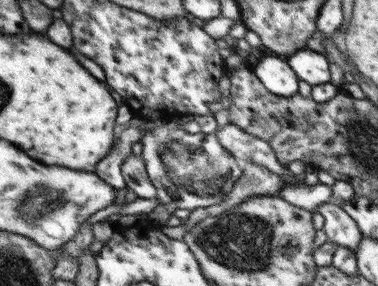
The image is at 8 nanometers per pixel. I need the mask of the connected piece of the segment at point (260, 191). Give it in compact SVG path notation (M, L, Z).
M243 162L241 163L241 170L241 176L221 203L190 210L189 215L181 224L186 229L189 229L198 221L205 219L205 216L217 215L223 210L245 201L247 198L253 196L275 196L276 191L285 185L276 173L268 170L265 166L261 167L256 163Z

